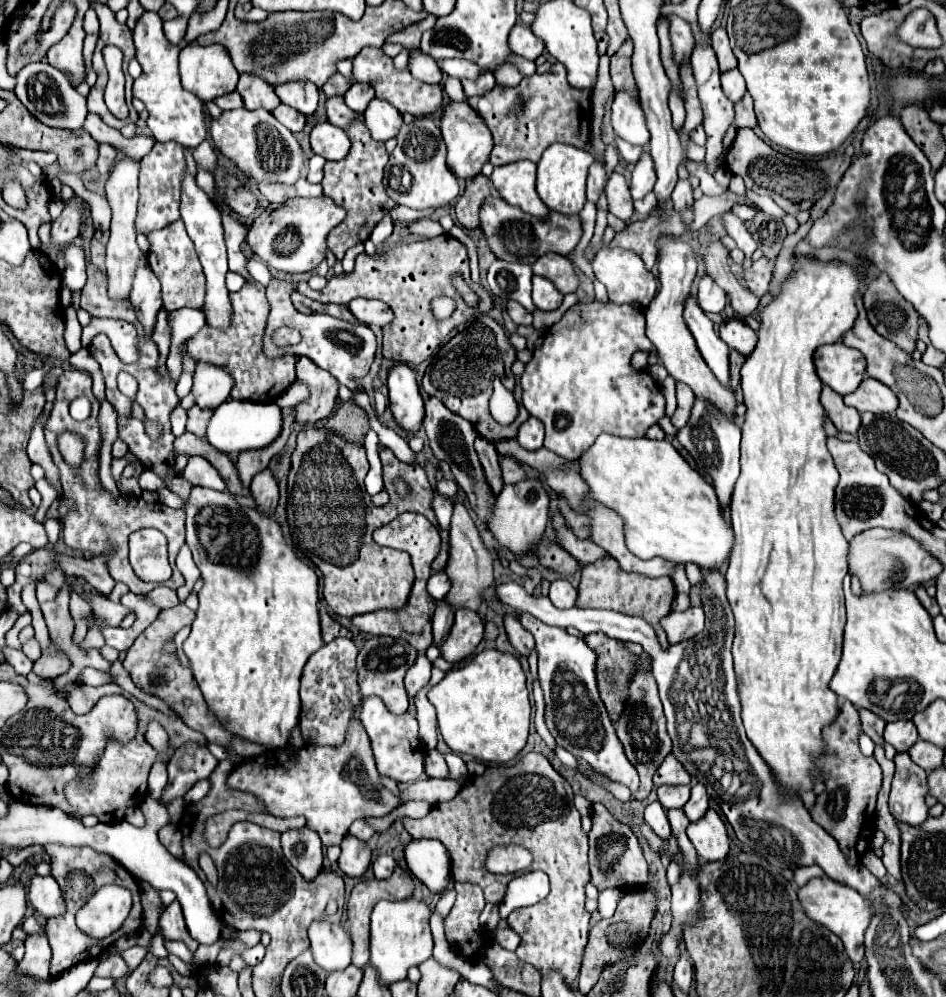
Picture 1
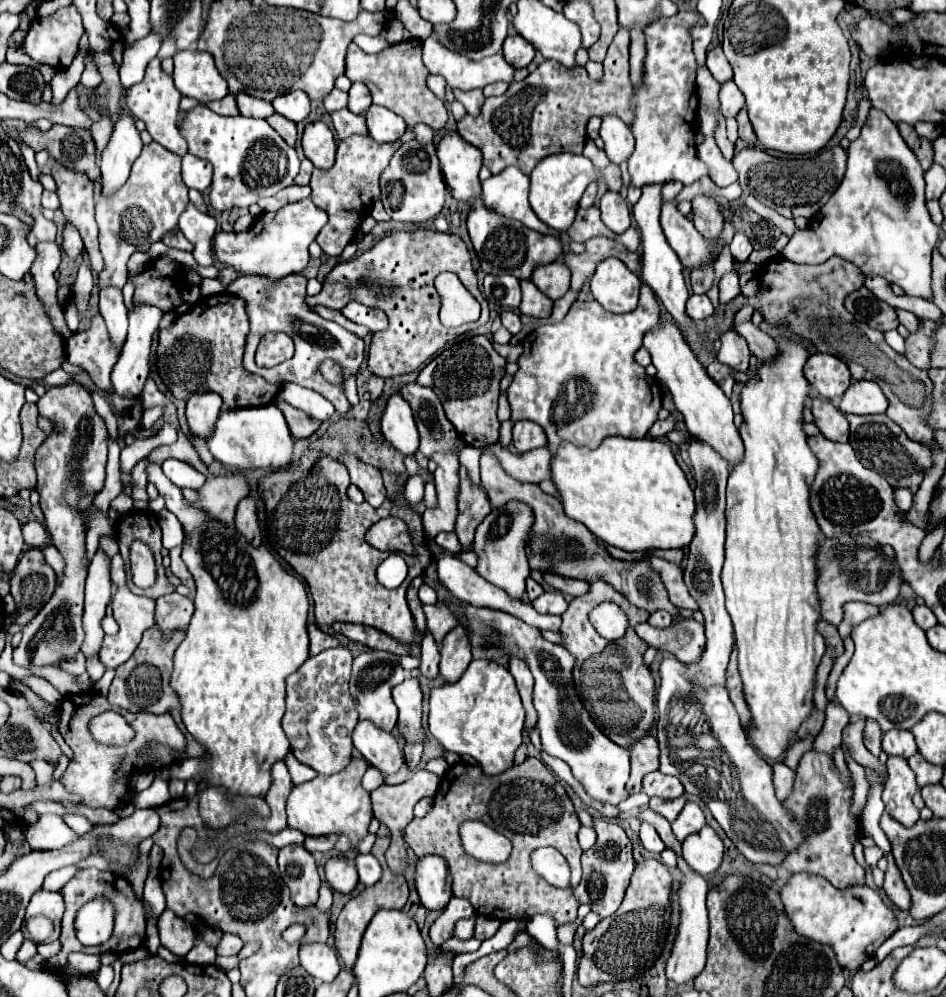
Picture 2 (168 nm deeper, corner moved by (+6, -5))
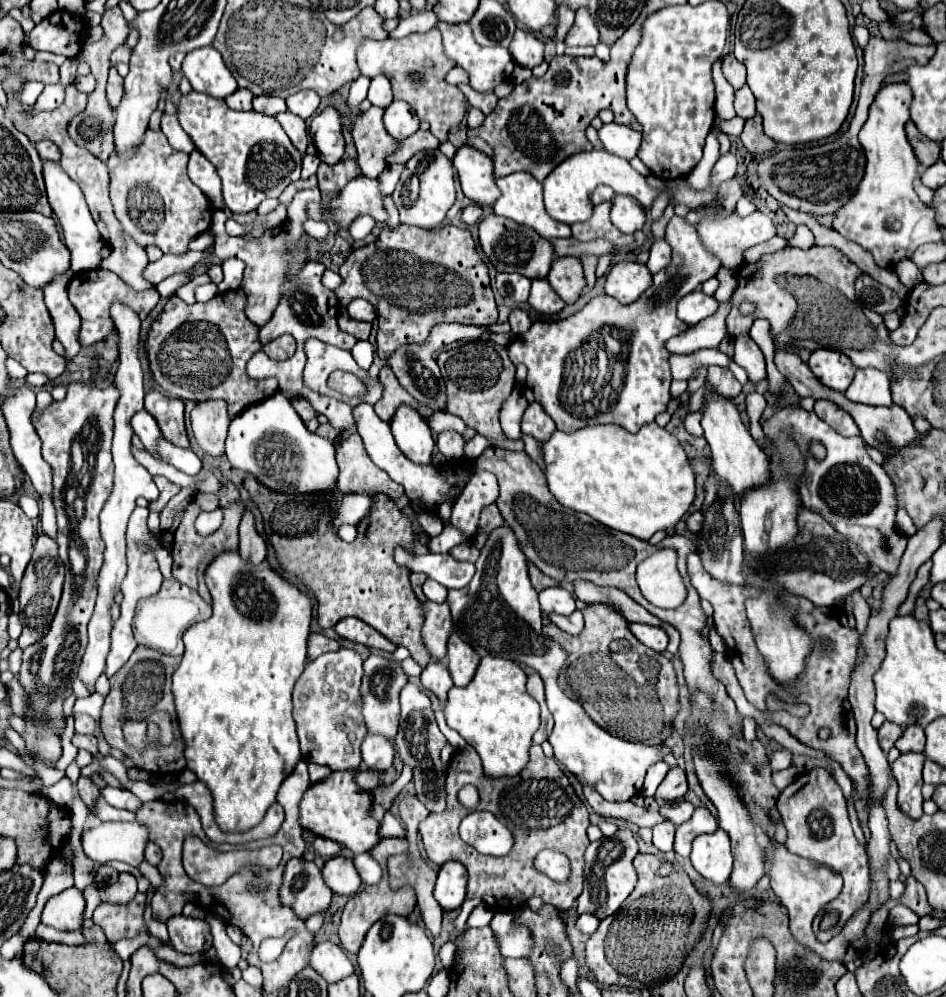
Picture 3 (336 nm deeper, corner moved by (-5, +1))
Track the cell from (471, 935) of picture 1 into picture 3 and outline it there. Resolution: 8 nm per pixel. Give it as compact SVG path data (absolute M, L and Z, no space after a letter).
M482 903L482 905L478 905L478 907L470 913L470 917L468 917L468 927L484 927L484 925L490 923L492 917L494 917L494 913L490 913L490 909Z

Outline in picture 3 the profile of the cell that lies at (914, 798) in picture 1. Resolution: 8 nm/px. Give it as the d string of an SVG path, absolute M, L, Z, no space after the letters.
M902 753L892 763L892 773L898 781L898 807L912 819L922 817L922 753Z

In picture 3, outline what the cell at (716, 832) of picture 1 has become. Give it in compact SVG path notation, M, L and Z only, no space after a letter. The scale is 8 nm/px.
M718 829L712 835L700 835L692 843L690 853L692 867L714 885L722 885L728 881L732 873L732 853L730 853L730 839L726 831Z

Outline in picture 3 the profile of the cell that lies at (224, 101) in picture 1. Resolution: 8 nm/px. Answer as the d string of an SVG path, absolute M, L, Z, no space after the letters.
M238 89L234 91L232 95L226 97L226 103L230 109L236 109L236 111L250 111L252 109L252 93L248 89Z

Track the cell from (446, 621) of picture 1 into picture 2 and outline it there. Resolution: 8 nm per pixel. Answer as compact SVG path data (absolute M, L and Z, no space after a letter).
M425 631L421 641L421 673L427 679L435 679L439 673L439 645L435 643L431 631Z

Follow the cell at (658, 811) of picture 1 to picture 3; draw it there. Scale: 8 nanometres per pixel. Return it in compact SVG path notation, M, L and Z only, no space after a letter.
M662 821L654 827L654 847L658 847L660 851L672 851L672 843L674 843L674 823L670 821Z

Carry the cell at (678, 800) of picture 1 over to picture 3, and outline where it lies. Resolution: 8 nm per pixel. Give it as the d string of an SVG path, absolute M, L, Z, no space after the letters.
M688 801L678 803L678 805L668 805L668 803L666 803L666 805L660 807L660 815L662 815L664 819L672 821L674 825L686 823L686 821L692 817L692 813L694 813L694 805L688 803Z

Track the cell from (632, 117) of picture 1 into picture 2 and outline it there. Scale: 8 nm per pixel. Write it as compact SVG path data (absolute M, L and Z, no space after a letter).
M605 115L599 131L605 141L605 153L613 163L623 163L629 159L635 147L635 137L631 135L631 127L623 123L617 115Z

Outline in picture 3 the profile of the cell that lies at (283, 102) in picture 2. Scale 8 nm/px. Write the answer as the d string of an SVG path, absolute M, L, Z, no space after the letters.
M300 91L300 93L292 95L292 97L288 97L286 103L288 103L290 113L294 113L294 115L298 115L302 119L310 119L316 113L318 105L320 105L320 97L314 91Z

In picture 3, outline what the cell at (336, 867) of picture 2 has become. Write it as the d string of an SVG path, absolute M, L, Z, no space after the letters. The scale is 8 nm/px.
M344 857L328 859L322 867L322 877L336 895L354 895L362 885L352 859Z

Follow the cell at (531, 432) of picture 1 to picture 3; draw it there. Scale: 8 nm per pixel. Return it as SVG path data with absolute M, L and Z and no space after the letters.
M536 401L530 403L522 417L522 433L532 435L538 441L546 441L554 431L556 431L556 425L550 419L550 415L542 409L542 405L538 405Z

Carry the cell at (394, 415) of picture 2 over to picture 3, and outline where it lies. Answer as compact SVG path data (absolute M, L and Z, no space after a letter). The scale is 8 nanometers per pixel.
M400 407L392 419L392 435L400 445L400 451L414 463L430 463L432 433L428 423L410 407Z

